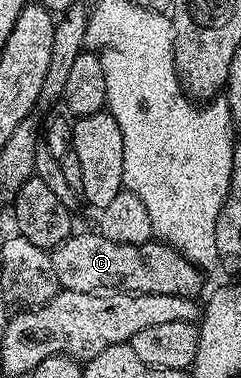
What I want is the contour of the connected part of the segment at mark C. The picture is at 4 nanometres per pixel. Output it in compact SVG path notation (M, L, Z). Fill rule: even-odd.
M75 232L68 240L64 240L59 246L49 251L52 260L52 268L58 277L58 285L63 290L72 292L125 292L127 294L163 294L164 296L184 296L194 298L197 290L202 286L202 278L199 267L192 265L179 250L173 250L165 242L151 240L140 244L120 244L116 240L108 240L103 234L91 232L81 234Z

